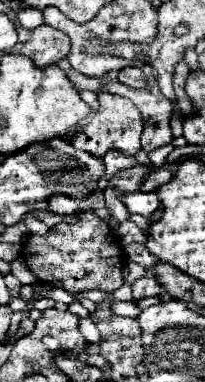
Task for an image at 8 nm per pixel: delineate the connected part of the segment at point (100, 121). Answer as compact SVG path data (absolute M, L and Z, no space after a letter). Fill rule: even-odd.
M99 92L97 94L97 100L99 100L99 110L95 112L95 116L85 124L83 130L75 132L71 136L71 144L79 150L85 150L93 156L103 156L109 148L115 148L123 154L135 154L141 144L139 144L139 138L141 138L141 132L143 132L143 120L141 120L141 114L139 110L135 108L135 104L129 100L129 98L123 98L123 96L117 96L117 94L111 94L111 92Z

